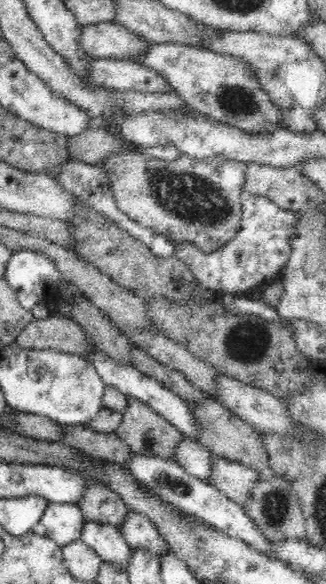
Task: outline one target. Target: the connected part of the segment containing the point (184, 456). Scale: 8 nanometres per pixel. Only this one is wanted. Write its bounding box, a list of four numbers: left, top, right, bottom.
[175,438,214,483]

